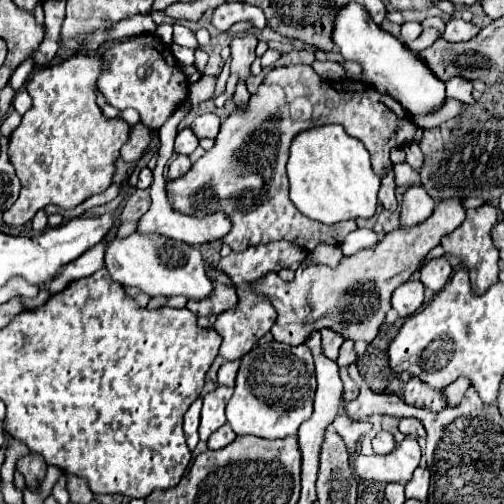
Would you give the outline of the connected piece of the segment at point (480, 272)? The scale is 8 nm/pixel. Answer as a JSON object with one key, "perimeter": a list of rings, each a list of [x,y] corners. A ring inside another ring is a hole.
{"perimeter":[[[489,203],[477,207],[477,209],[469,209],[467,211],[467,217],[465,221],[449,235],[445,235],[441,239],[441,247],[445,249],[445,253],[449,255],[455,255],[463,261],[463,265],[469,269],[469,275],[471,275],[471,289],[475,295],[483,295],[491,283],[499,281],[499,253],[491,241],[491,229],[499,223],[499,215],[497,215],[497,209]]]}

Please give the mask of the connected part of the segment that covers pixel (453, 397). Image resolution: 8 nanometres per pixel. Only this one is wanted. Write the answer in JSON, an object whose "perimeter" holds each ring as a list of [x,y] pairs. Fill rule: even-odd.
{"perimeter":[[[459,377],[457,381],[449,383],[449,387],[443,387],[443,389],[441,389],[443,395],[445,395],[445,399],[447,399],[447,403],[449,403],[449,407],[455,407],[455,405],[461,401],[461,397],[463,397],[463,393],[465,393],[465,389],[467,389],[469,385],[471,385],[469,379]]]}

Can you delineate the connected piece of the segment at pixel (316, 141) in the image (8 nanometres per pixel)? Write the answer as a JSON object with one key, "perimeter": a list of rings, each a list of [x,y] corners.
{"perimeter":[[[321,125],[321,127],[311,127],[307,131],[301,131],[291,143],[287,175],[291,183],[291,201],[309,219],[329,225],[329,223],[339,223],[345,219],[355,219],[355,217],[371,217],[375,213],[381,179],[371,169],[369,153],[365,145],[357,139],[351,139],[351,135],[347,135],[345,127],[341,125]]]}

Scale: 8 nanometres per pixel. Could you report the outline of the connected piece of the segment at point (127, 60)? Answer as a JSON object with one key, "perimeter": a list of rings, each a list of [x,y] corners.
{"perimeter":[[[137,35],[133,39],[111,43],[105,57],[111,61],[109,71],[103,71],[97,85],[99,91],[107,97],[107,103],[117,109],[133,107],[139,111],[141,121],[147,127],[161,127],[175,109],[187,101],[189,83],[183,75],[179,63],[171,55],[169,45],[165,45],[155,35]]]}

